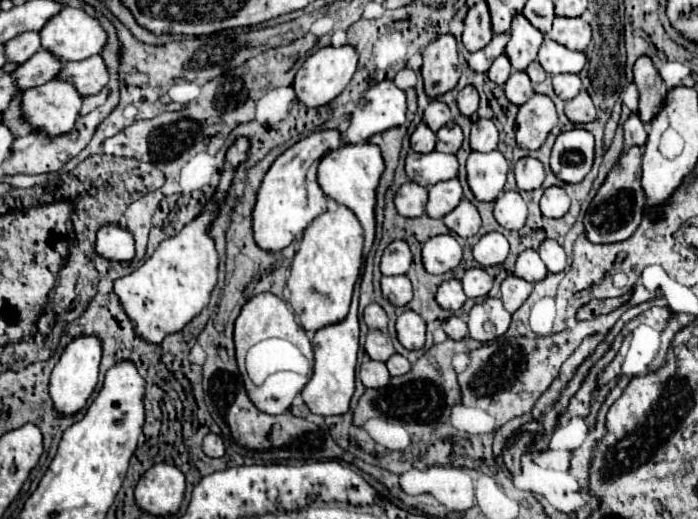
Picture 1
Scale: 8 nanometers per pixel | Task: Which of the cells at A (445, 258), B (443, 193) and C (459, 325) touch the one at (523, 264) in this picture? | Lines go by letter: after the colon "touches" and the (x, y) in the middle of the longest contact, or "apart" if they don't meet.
A: apart
B: apart
C: apart

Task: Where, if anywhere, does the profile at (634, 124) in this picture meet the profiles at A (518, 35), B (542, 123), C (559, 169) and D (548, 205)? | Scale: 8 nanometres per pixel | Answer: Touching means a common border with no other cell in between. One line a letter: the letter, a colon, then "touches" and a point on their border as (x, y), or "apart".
A: apart
B: apart
C: apart
D: apart

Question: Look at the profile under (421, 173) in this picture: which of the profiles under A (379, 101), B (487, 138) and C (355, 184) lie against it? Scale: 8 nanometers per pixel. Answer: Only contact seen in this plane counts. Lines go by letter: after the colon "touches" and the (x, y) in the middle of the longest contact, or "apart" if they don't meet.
A: apart
B: apart
C: apart

